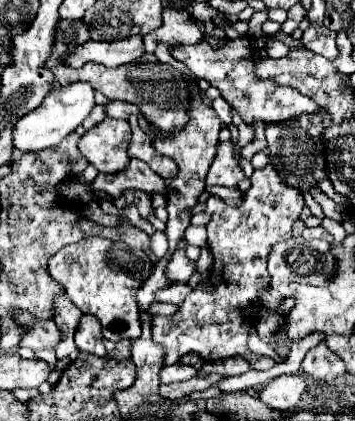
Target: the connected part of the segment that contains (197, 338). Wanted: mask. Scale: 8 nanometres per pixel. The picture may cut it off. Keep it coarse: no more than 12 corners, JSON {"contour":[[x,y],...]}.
{"contour":[[271,164],[241,208],[209,196],[215,292],[191,292],[154,318],[165,366],[249,350],[267,256],[293,236],[305,202]]}

